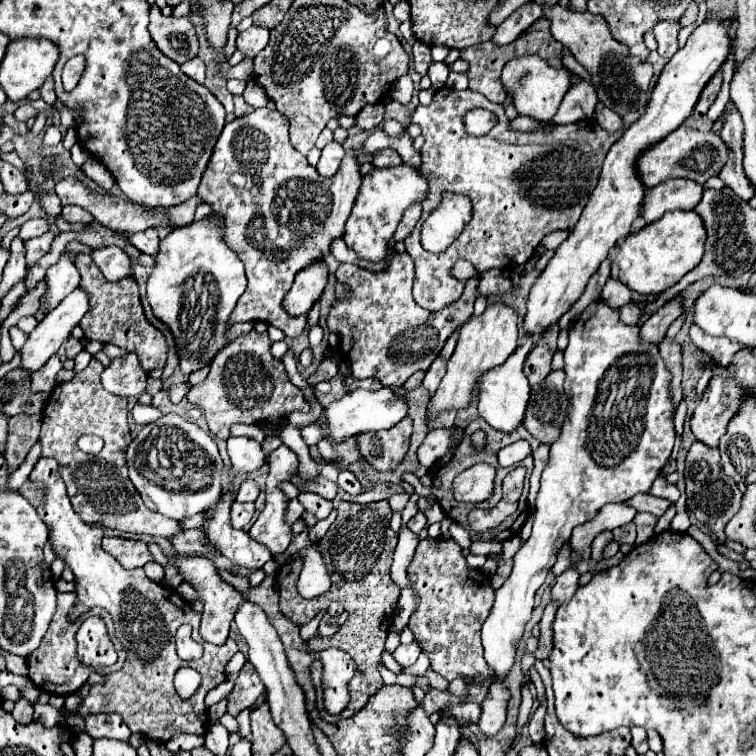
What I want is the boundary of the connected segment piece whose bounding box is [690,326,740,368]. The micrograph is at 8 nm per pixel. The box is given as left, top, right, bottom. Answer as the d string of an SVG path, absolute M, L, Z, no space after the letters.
M690 326L690 338L700 350L708 352L716 360L716 364L722 364L722 368L726 368L732 360L732 354L740 350L738 342L732 342L728 338L712 338L704 334L698 326Z

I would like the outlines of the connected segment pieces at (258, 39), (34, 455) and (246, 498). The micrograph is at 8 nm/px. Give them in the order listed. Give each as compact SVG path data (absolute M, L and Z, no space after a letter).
M252 26L238 34L236 46L244 52L246 58L254 58L262 48L266 48L270 42L270 28L264 26Z
M40 441L34 444L28 455L26 456L24 462L19 466L19 468L10 474L8 480L8 488L11 490L18 490L28 479L34 464L37 462L38 458L41 456L41 444Z
M244 480L240 486L238 486L238 492L236 492L236 502L254 502L260 494L260 488L254 480Z

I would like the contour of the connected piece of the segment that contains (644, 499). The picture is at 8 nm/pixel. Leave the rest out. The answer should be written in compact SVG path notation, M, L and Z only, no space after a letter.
M650 492L648 494L636 494L636 498L630 498L626 504L634 506L638 512L650 512L654 516L662 516L670 506L670 502L666 498L652 496Z

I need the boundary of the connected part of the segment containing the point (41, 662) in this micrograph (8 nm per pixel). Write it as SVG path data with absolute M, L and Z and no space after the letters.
M58 592L58 606L56 606L56 614L54 614L54 618L52 618L52 622L50 622L50 628L48 628L46 636L42 638L40 646L36 648L36 652L32 652L32 654L30 654L30 658L28 658L30 680L34 682L34 686L36 686L36 688L40 688L40 690L44 690L44 692L58 694L58 696L66 696L66 694L78 692L78 690L82 688L82 684L86 684L86 682L88 682L88 676L94 672L94 668L80 666L80 662L78 662L78 658L76 658L74 634L76 634L76 630L78 630L80 624L85 618L92 615L100 616L106 624L109 636L114 643L116 650L119 650L117 652L120 657L118 657L117 662L112 666L104 667L101 671L99 670L98 672L101 675L106 676L112 672L120 670L127 658L124 657L124 649L121 642L115 635L113 621L106 610L102 610L102 608L90 608L86 614L82 614L82 616L80 616L80 618L76 618L74 622L68 622L68 610L70 610L70 608L74 608L76 600L78 600L78 598L76 598L76 594L74 594L74 592L66 592L66 594Z

